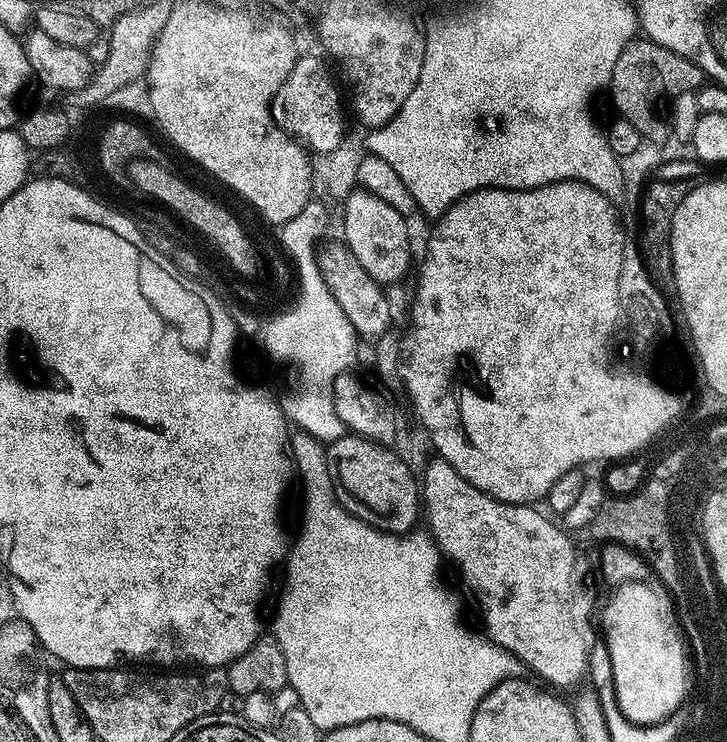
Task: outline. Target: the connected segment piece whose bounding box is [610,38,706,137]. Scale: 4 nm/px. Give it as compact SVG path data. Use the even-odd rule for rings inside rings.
M647 38L630 41L622 54L618 54L618 62L614 62L612 71L612 104L625 120L634 122L638 130L647 132L648 136L664 135L663 117L659 111L659 98L676 99L678 94L696 92L705 83L706 77L702 69L690 58L682 58L682 54L674 54L674 50L666 50Z

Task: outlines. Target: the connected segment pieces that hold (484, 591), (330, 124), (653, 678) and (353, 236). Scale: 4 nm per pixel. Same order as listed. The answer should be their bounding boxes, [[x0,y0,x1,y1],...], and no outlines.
[[422,458,598,689],[272,55,346,153],[602,582,690,724],[342,190,412,286]]

